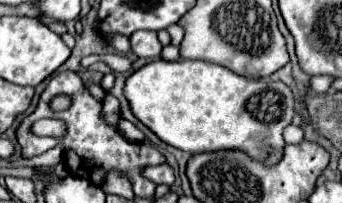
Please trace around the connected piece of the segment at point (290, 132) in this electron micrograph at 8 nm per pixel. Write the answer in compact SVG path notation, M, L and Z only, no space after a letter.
M289 124L285 128L285 132L283 132L283 138L285 138L287 144L297 144L297 142L303 140L303 130L299 126L295 126L295 124Z

